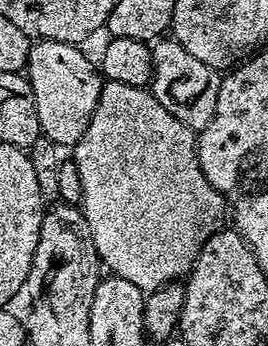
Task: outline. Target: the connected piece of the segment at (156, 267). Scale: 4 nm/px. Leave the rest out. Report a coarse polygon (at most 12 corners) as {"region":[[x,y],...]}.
{"region":[[113,84],[72,150],[101,265],[177,283],[228,202],[195,131]]}

